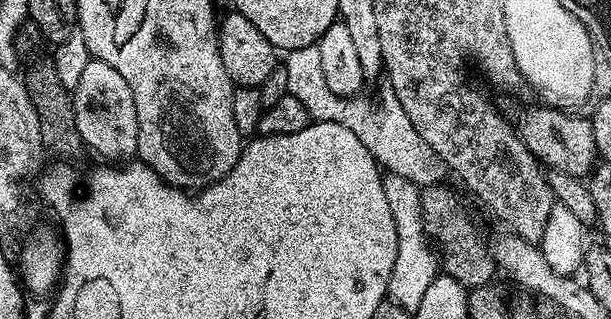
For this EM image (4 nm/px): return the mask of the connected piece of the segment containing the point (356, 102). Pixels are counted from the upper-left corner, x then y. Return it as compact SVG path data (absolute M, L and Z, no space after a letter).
M318 45L288 50L285 58L287 59L282 65L285 68L285 76L289 76L287 93L297 96L299 103L314 121L336 122L349 128L349 132L353 132L353 136L357 136L357 140L365 144L367 151L384 171L405 176L414 186L438 186L444 181L443 176L447 176L449 172L447 167L435 157L425 140L417 136L417 128L413 128L409 116L405 116L405 108L401 108L401 100L397 100L394 90L384 89L379 103L376 106L367 106L363 96L342 98L331 91L329 84L325 84L325 72L321 70L321 52Z

